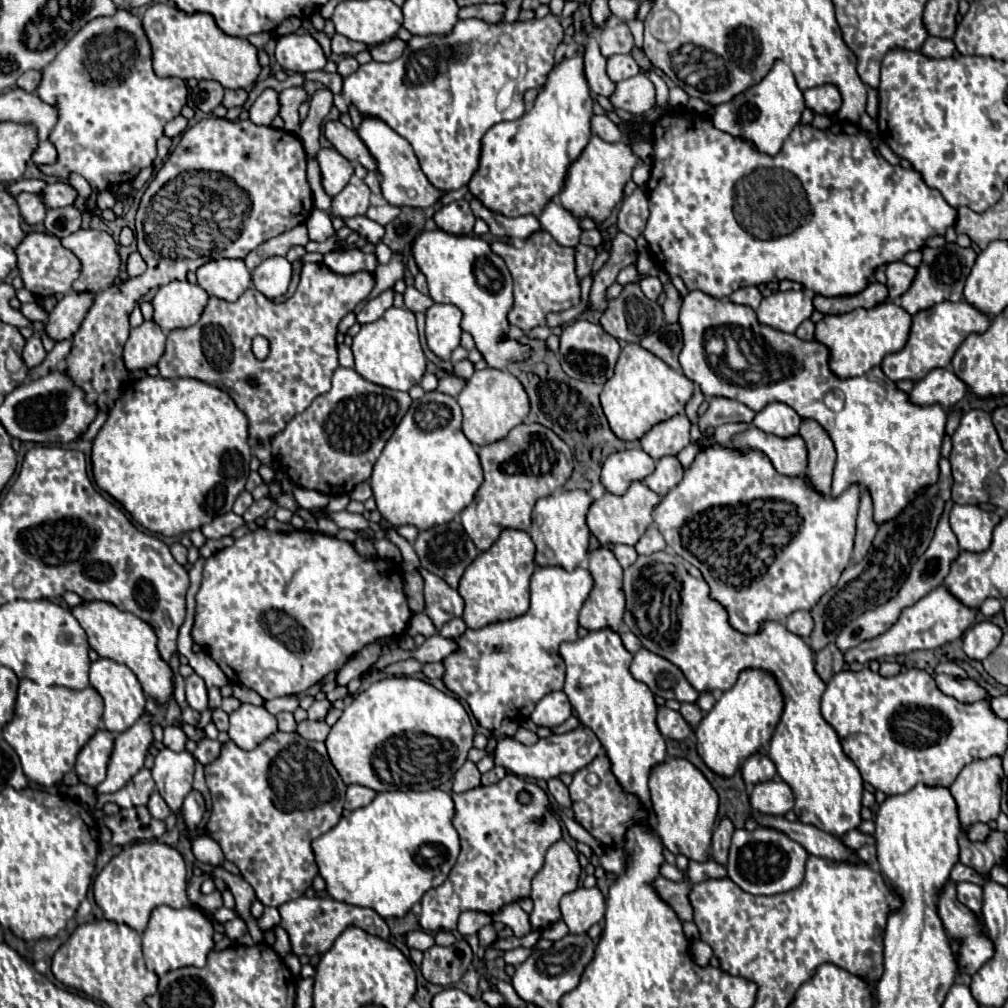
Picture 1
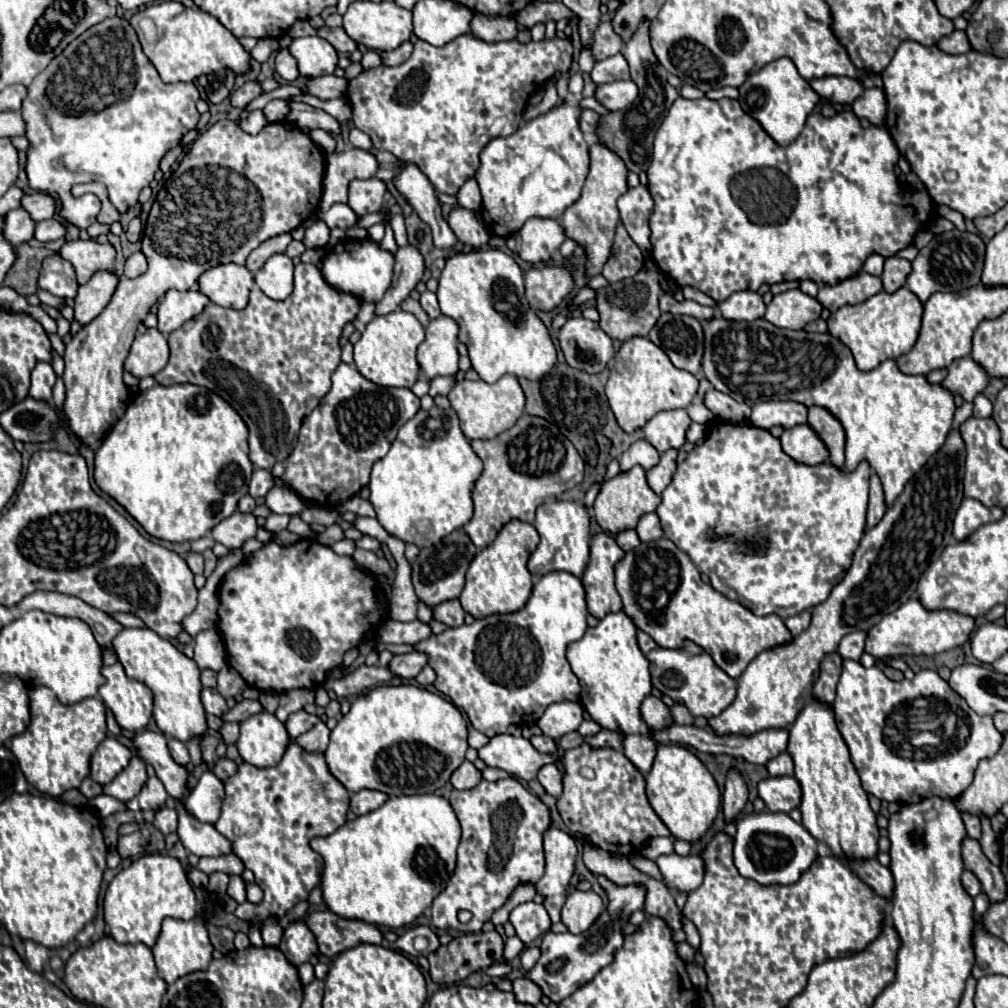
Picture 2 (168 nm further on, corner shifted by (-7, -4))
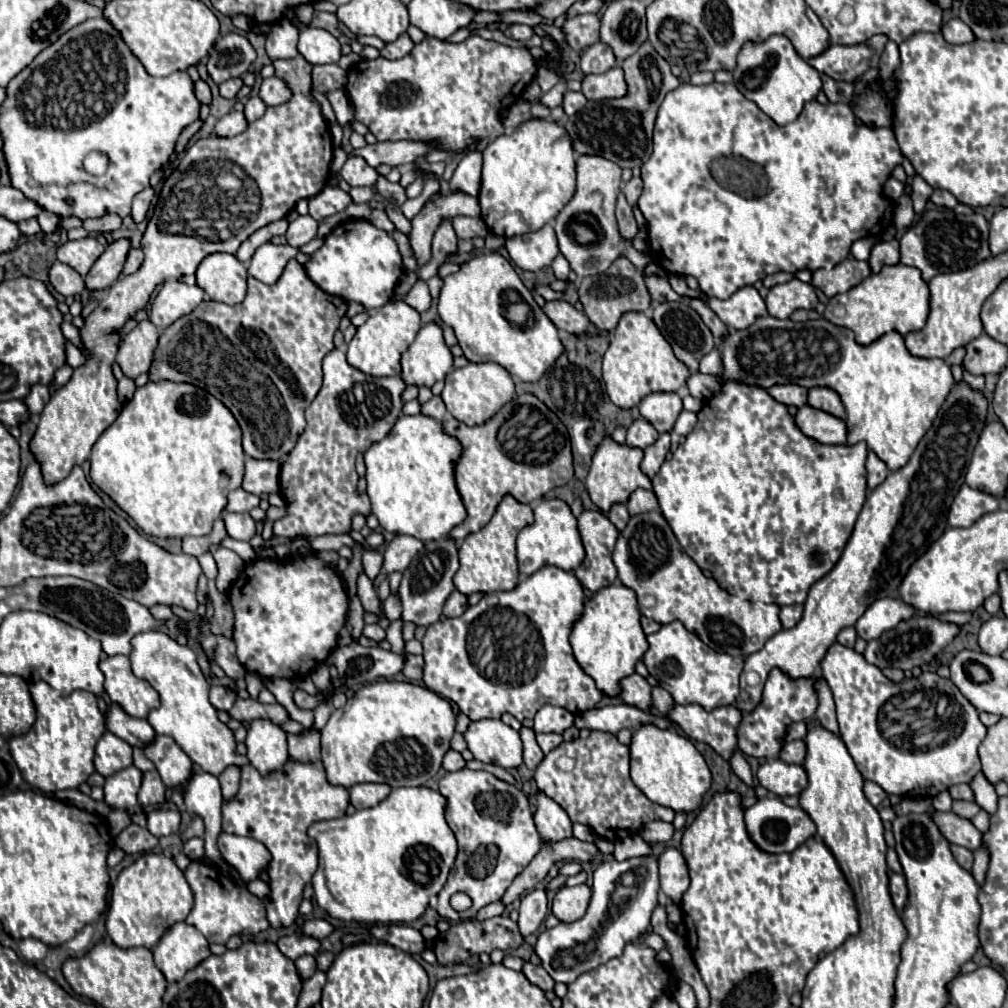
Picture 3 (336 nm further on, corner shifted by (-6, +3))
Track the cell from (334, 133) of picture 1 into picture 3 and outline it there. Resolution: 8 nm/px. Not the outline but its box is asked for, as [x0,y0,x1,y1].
[258,77,290,105]

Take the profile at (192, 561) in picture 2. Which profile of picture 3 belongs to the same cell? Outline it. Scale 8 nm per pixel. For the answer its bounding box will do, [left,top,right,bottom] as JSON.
[198,551,218,579]

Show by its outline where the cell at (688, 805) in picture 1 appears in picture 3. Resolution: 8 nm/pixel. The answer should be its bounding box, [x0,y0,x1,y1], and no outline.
[630,725,712,813]

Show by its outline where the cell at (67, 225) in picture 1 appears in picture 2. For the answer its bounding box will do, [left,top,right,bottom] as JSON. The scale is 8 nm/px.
[35,218,67,242]

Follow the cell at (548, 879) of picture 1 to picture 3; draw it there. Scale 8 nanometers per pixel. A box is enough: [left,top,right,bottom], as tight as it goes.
[534,791,572,841]

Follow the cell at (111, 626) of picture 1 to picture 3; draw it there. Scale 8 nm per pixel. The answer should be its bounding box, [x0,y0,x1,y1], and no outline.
[132,631,248,777]

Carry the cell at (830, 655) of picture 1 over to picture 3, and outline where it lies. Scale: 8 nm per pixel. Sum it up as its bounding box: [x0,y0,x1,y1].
[816,677,840,735]

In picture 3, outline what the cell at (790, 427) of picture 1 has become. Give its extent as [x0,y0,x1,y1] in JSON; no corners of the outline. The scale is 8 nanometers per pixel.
[768,383,808,407]

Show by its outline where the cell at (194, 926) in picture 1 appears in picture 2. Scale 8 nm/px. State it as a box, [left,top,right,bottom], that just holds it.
[153,918,213,984]

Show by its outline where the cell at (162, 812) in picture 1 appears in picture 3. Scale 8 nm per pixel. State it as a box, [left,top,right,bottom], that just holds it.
[146,811,180,837]

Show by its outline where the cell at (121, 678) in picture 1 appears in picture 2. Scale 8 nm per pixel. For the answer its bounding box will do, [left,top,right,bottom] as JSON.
[99,662,151,732]

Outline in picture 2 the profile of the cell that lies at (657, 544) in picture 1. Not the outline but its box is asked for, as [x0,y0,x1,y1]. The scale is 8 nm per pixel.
[635,514,663,542]

